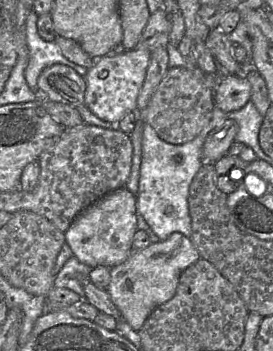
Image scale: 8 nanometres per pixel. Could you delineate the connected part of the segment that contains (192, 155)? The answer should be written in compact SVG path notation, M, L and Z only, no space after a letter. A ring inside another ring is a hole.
M214 107L209 124L196 138L182 145L166 143L159 138L150 124L140 119L137 120L135 129L129 135L133 157L131 172L125 186L136 196L137 215L139 213L144 217L160 241L167 240L176 232L191 240L191 217L188 208L190 185L203 166L203 145L209 133L228 118L229 114ZM140 157L142 157L142 162L140 162Z

